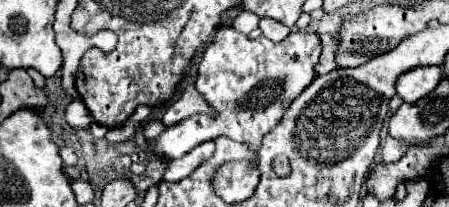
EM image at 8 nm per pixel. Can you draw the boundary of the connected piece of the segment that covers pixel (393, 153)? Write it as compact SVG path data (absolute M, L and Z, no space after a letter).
M387 136L381 156L383 156L383 162L387 162L387 164L389 164L389 162L397 162L405 152L407 152L407 148L405 148L405 146L401 146L399 142L395 142L393 138L389 138L389 136Z

